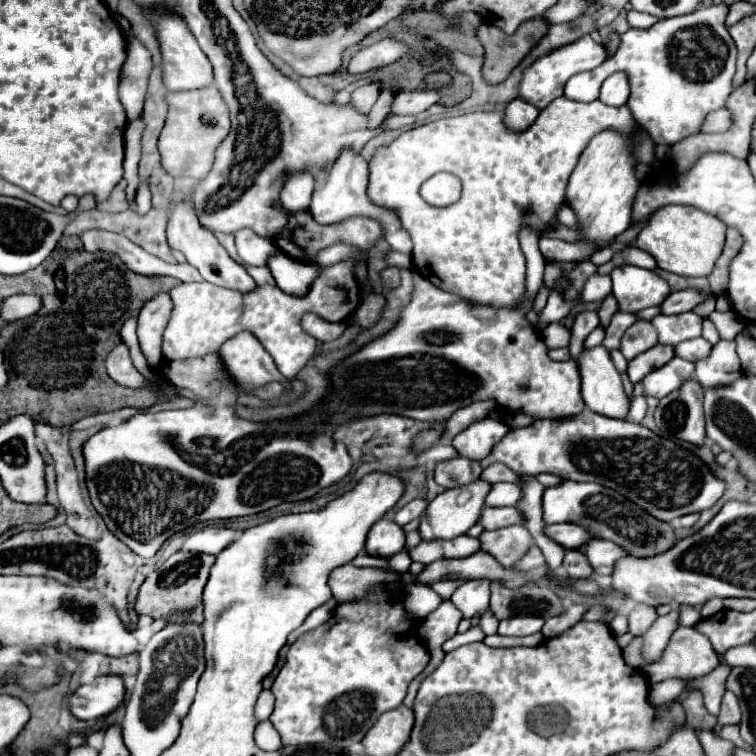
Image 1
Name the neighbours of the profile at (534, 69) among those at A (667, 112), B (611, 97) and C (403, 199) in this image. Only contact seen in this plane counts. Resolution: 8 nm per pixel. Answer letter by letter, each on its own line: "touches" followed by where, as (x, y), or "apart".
A: touches (581, 72)
B: apart
C: touches (550, 102)

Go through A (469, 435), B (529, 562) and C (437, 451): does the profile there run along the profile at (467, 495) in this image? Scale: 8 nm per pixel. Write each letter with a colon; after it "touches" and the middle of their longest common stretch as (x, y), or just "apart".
A: apart
B: apart
C: apart

